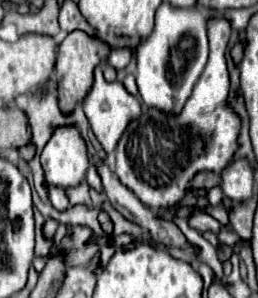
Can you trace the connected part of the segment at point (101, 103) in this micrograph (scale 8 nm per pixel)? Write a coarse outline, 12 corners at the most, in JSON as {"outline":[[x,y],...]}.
{"outline":[[96,66],[82,106],[102,148],[114,152],[140,100]]}

